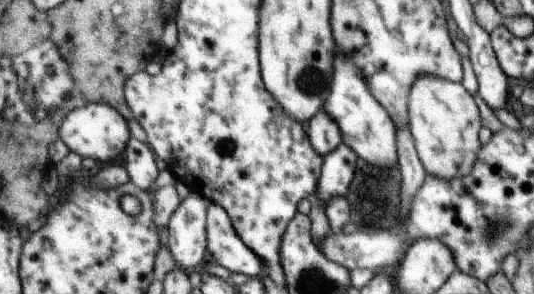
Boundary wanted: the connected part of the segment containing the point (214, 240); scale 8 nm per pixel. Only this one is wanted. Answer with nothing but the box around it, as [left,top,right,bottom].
[208,202,265,278]

